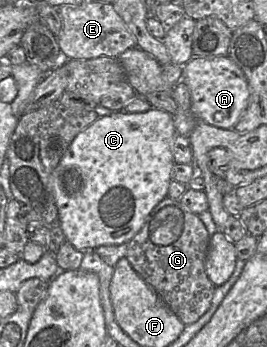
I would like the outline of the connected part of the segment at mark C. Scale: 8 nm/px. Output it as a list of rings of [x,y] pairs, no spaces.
[[[152,108],[146,112],[115,111],[96,119],[72,141],[51,174],[51,186],[66,240],[81,251],[128,243],[151,211],[168,196],[175,164],[172,143],[178,134],[173,115]]]

